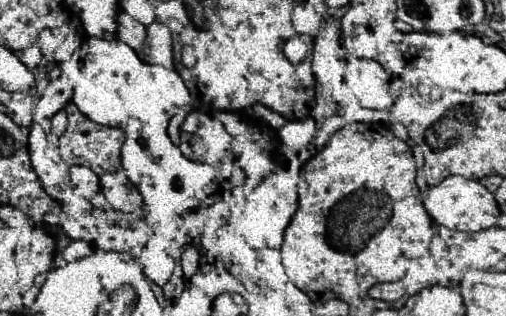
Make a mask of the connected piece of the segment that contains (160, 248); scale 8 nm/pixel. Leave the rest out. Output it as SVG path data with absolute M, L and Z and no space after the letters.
M158 233L150 235L148 245L134 249L134 259L142 267L146 279L158 285L164 285L174 271L174 259L168 255L168 243Z

